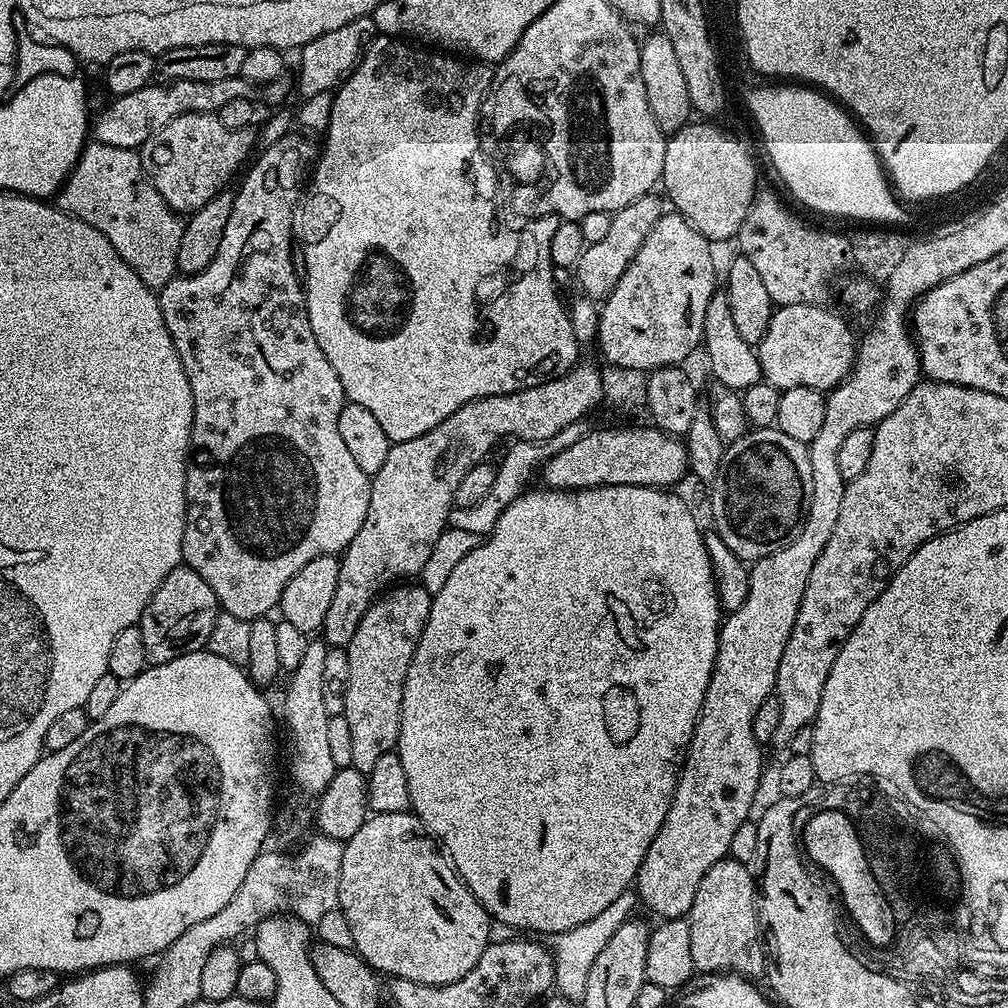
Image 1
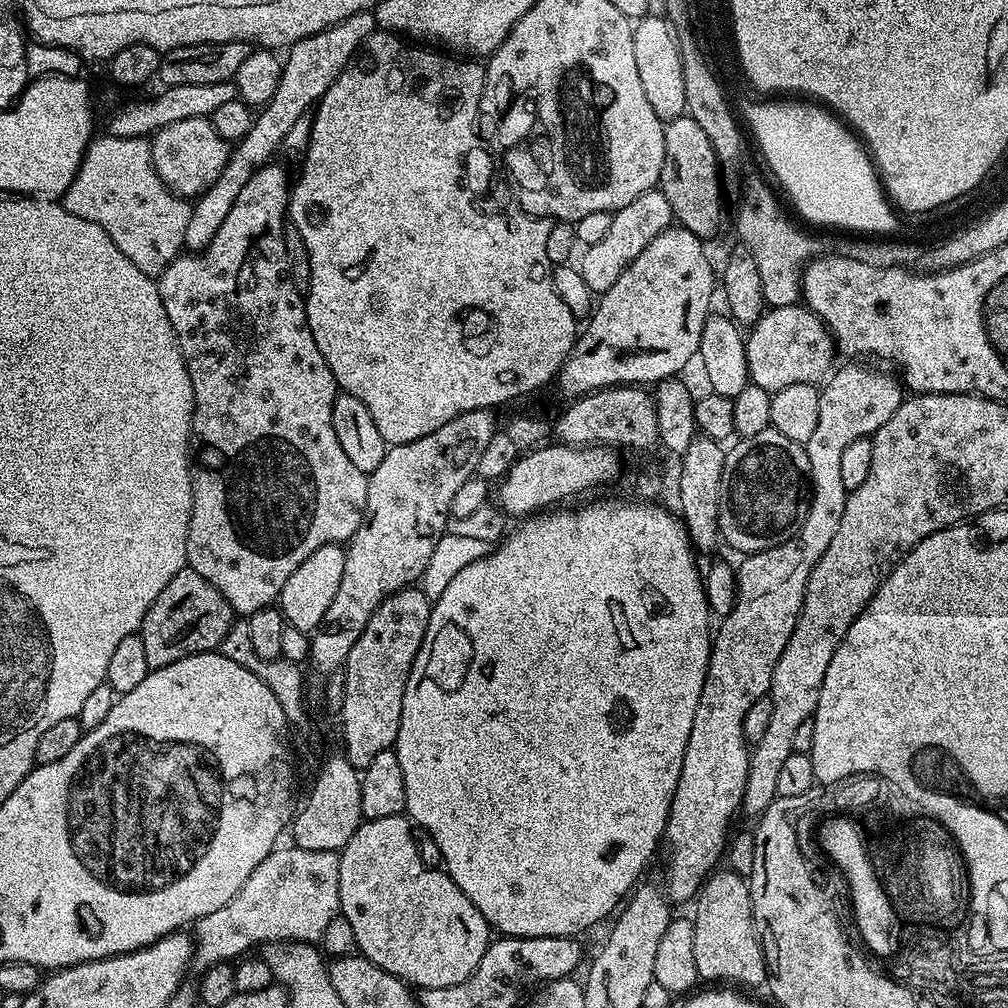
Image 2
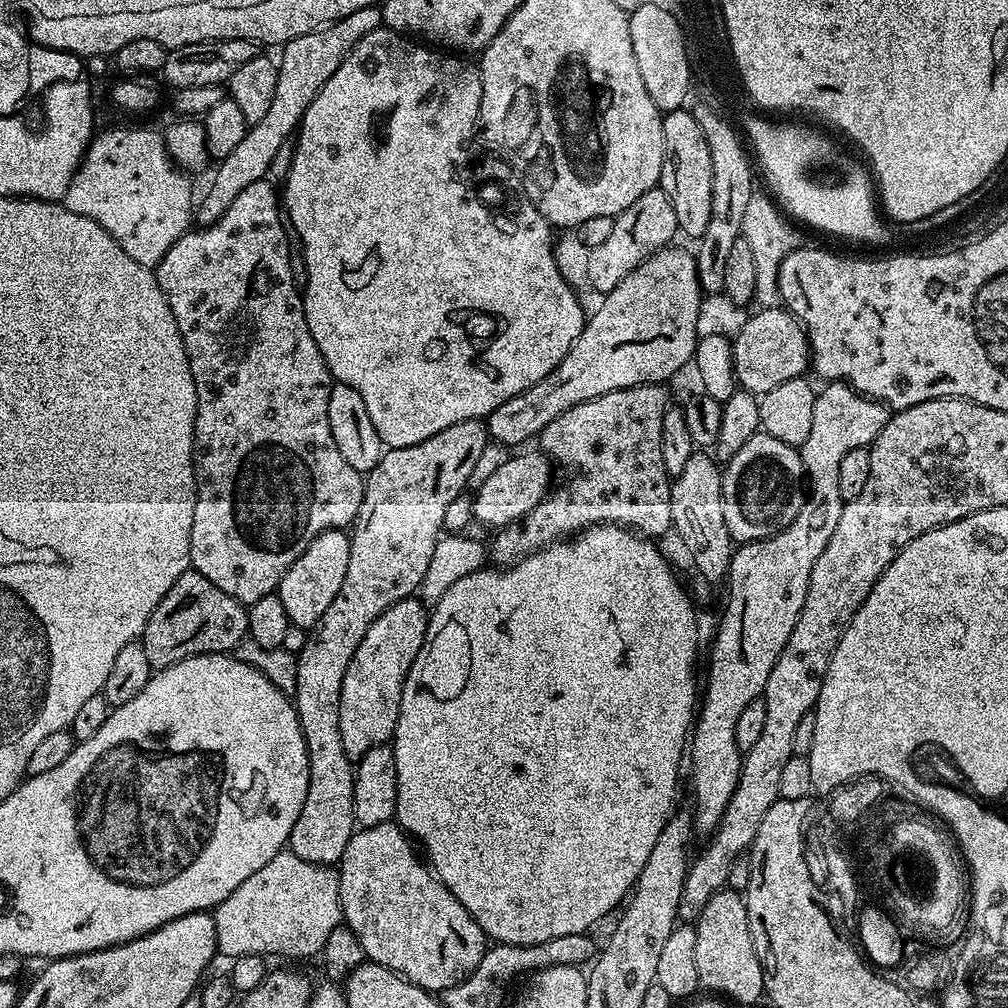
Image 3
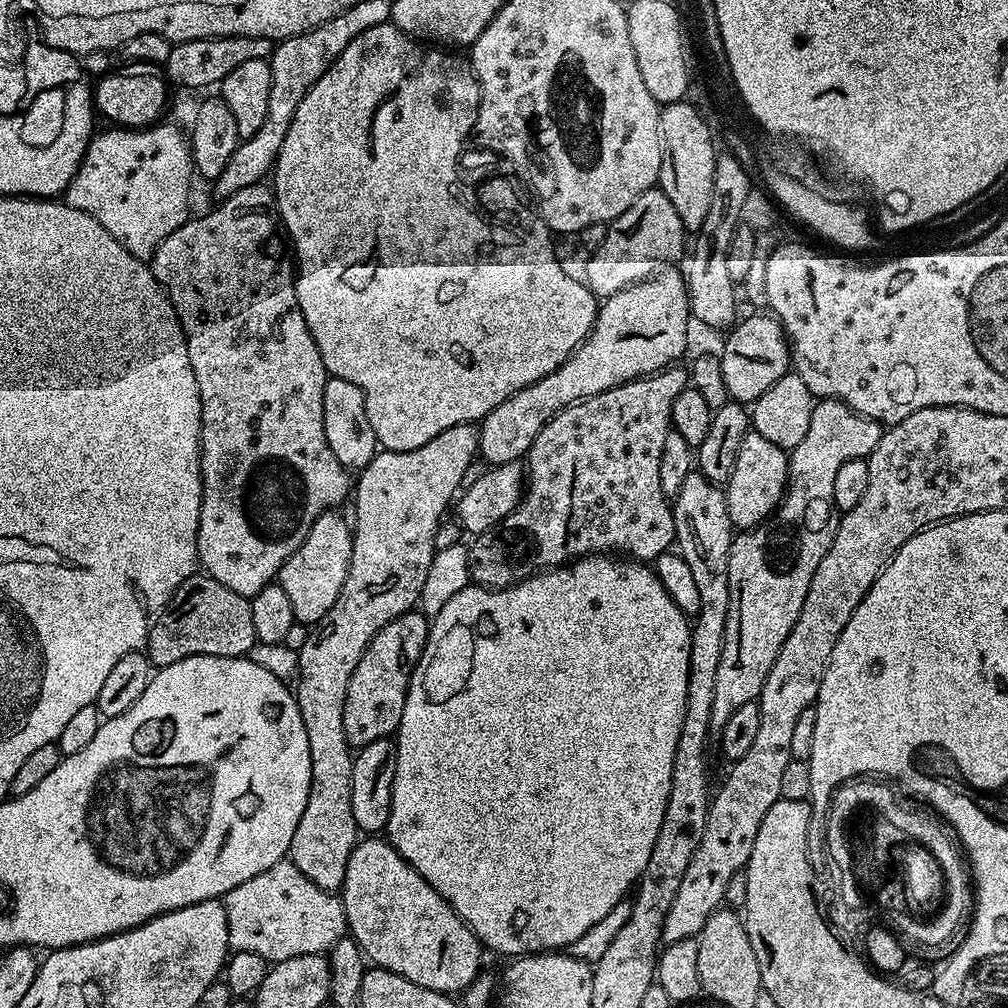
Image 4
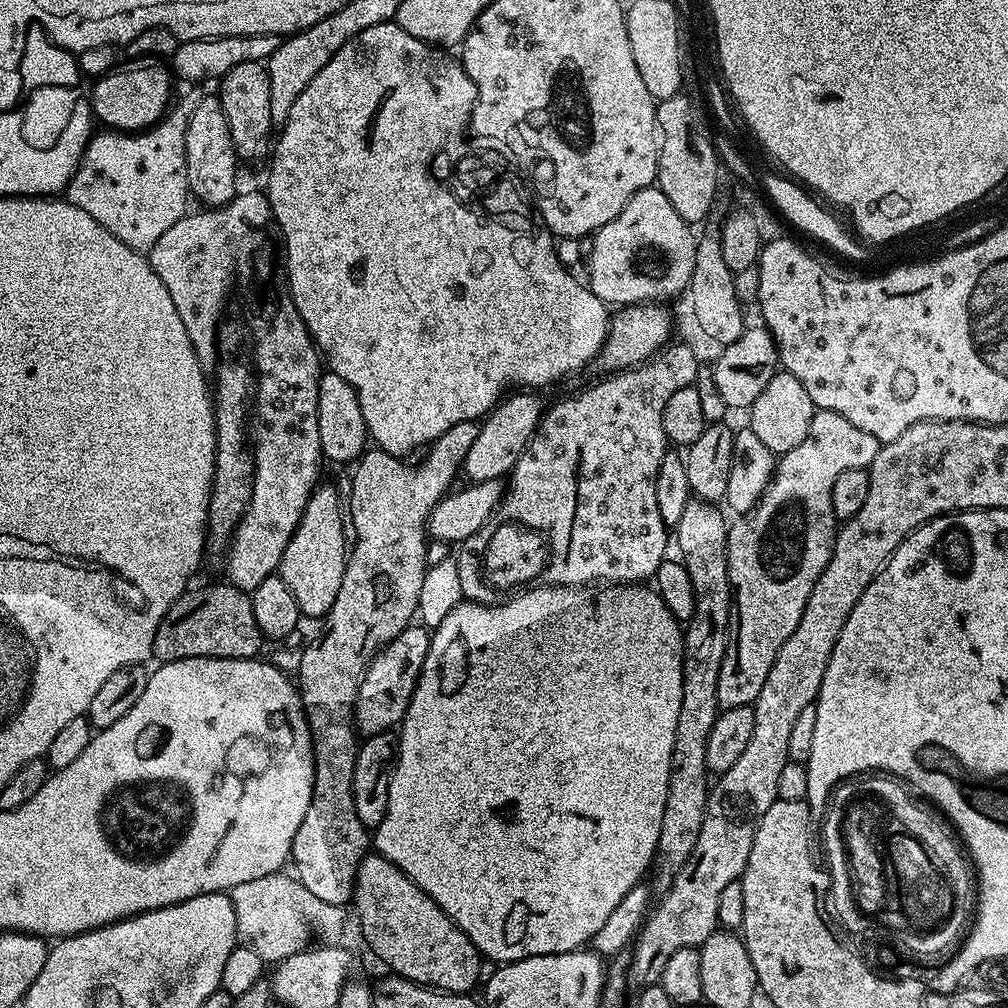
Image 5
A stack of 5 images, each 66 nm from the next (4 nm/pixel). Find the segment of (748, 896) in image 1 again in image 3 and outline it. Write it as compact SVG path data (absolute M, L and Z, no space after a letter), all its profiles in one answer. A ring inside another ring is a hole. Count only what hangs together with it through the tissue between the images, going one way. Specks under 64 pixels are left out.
M721 890L715 892L713 896L710 898L710 902L706 902L706 906L702 906L702 910L700 911L700 915L696 917L694 921L694 927L696 933L698 934L698 942L694 949L694 959L696 961L696 965L698 965L698 978L700 979L700 988L706 990L709 988L709 993L715 994L720 998L727 998L729 1001L734 1002L737 1000L740 1004L752 1004L755 1002L759 996L763 997L765 995L764 990L764 968L760 964L760 959L758 958L758 954L756 953L756 947L754 946L754 938L750 934L750 922L748 921L748 911L746 910L746 902L744 901L744 896L739 892L733 892L731 890Z

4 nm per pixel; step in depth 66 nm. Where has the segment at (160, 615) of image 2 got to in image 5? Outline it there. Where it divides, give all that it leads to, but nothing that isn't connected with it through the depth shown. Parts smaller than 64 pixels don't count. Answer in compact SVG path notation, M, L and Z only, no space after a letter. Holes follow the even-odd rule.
M227 582L194 588L185 590L162 618L158 634L154 634L152 656L165 664L199 656L217 656L223 660L259 657L266 637L258 630L258 621L254 619L251 595Z

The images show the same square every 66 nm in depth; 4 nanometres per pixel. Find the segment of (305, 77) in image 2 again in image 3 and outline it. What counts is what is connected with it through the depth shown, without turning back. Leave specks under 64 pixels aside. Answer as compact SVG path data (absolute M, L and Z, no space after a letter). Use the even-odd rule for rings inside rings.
M379 7L354 10L354 14L346 14L346 18L335 20L334 23L325 24L324 27L314 30L310 34L302 34L298 38L289 40L279 49L278 86L274 86L274 98L270 102L270 107L257 124L249 127L248 133L244 135L242 142L238 142L234 151L226 154L226 158L215 165L216 173L213 174L212 181L209 182L208 189L204 192L204 197L201 200L199 197L194 208L194 220L197 225L207 226L218 222L218 218L222 218L222 214L226 214L226 210L230 210L230 202L234 202L234 198L238 198L238 194L242 194L242 190L246 190L246 186L254 186L254 182L263 180L269 175L267 172L271 170L272 163L279 158L284 143L287 140L289 143L290 137L299 129L300 120L306 114L310 102L314 102L314 94L318 94L318 90L322 90L322 86L326 86L326 78L330 78L330 74L334 74L334 70L338 70L338 66L342 66L342 62L348 56L348 51L362 38L366 38L366 34L370 34L370 30L381 27L381 24L382 12Z

